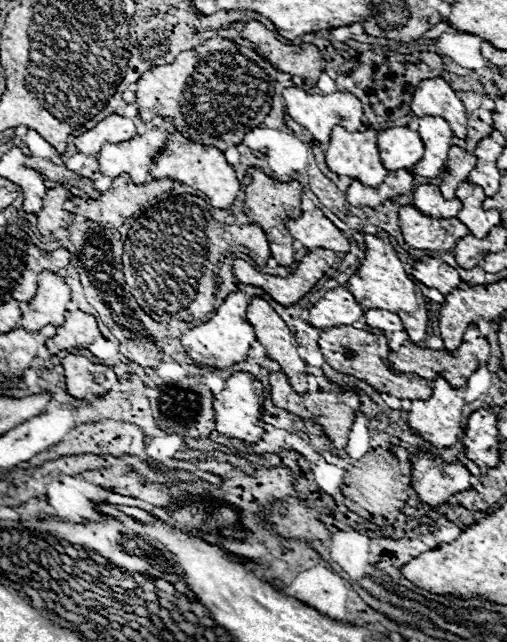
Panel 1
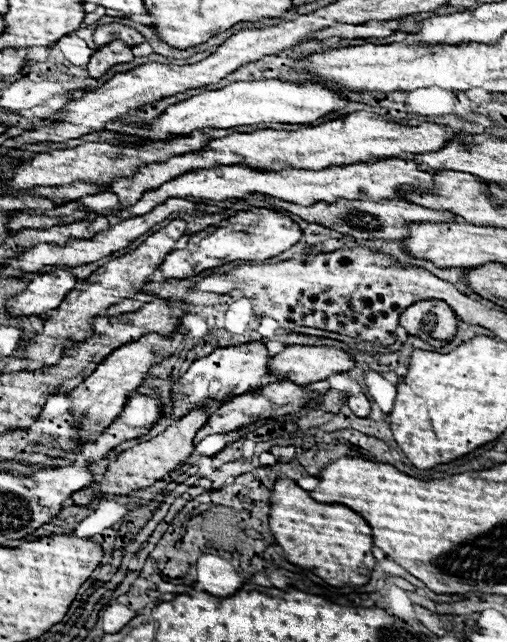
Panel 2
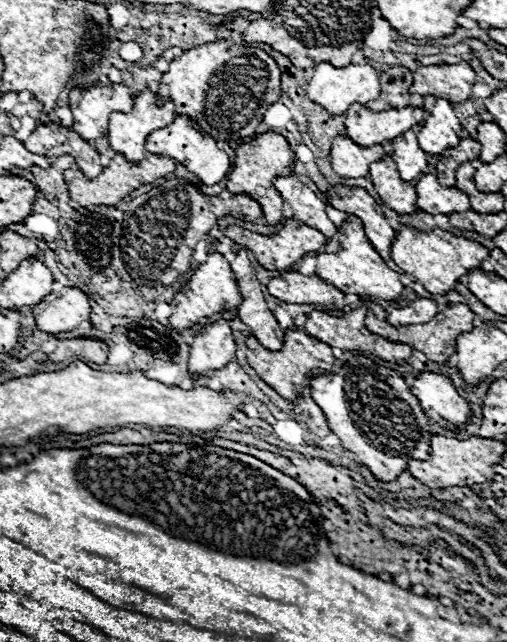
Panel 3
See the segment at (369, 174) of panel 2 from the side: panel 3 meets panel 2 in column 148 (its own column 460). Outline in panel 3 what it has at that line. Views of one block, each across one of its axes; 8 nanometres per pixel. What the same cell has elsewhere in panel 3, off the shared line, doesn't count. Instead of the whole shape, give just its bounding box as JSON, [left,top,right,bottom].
[416,174,470,214]

